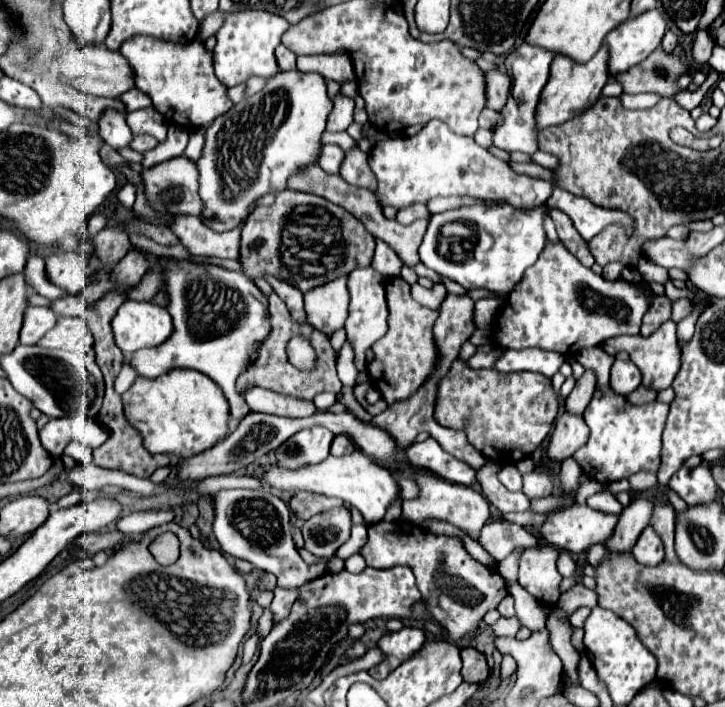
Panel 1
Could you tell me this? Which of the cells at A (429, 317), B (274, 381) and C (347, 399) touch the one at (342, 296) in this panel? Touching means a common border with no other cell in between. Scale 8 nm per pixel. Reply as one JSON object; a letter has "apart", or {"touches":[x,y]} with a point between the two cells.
{"A":"apart","B":{"touches":[317,329]},"C":"apart"}

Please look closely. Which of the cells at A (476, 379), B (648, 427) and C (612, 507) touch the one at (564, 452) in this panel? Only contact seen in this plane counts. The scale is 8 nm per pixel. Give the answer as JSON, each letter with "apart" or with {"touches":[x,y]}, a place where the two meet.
{"A":{"touches":[555,419]},"B":{"touches":[587,435]},"C":"apart"}

